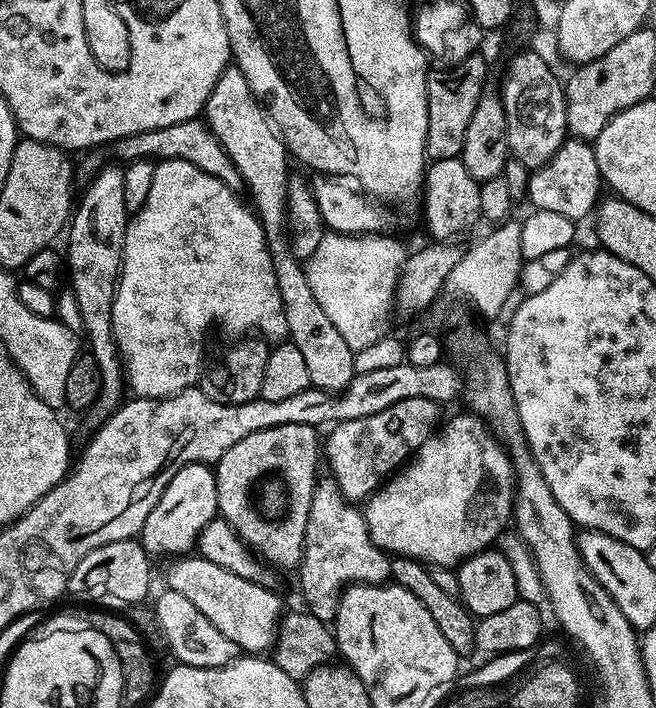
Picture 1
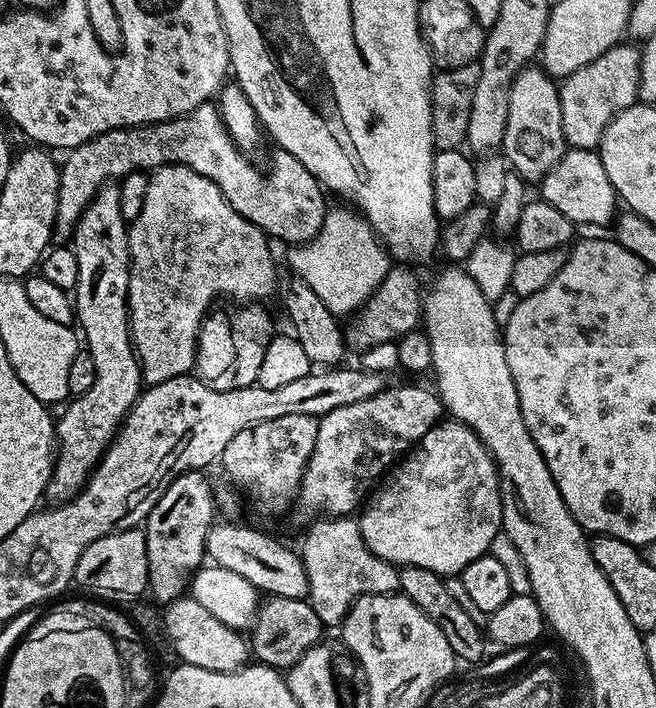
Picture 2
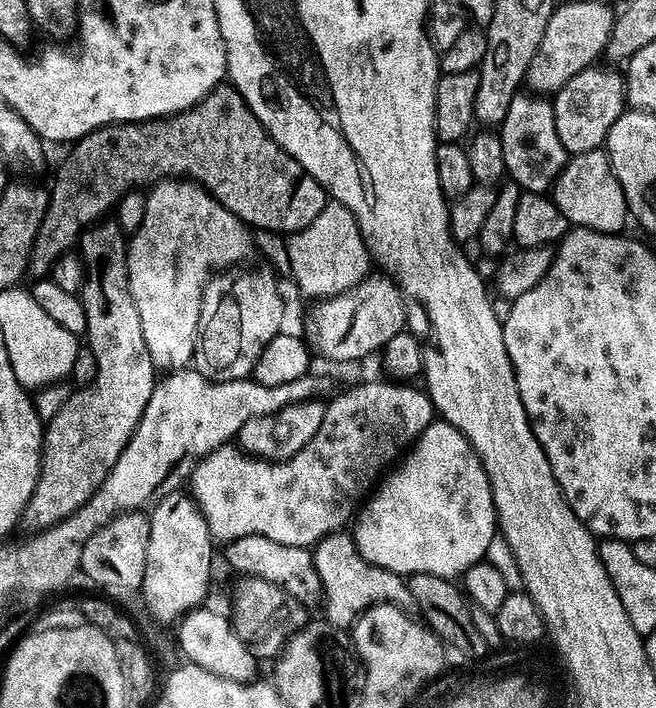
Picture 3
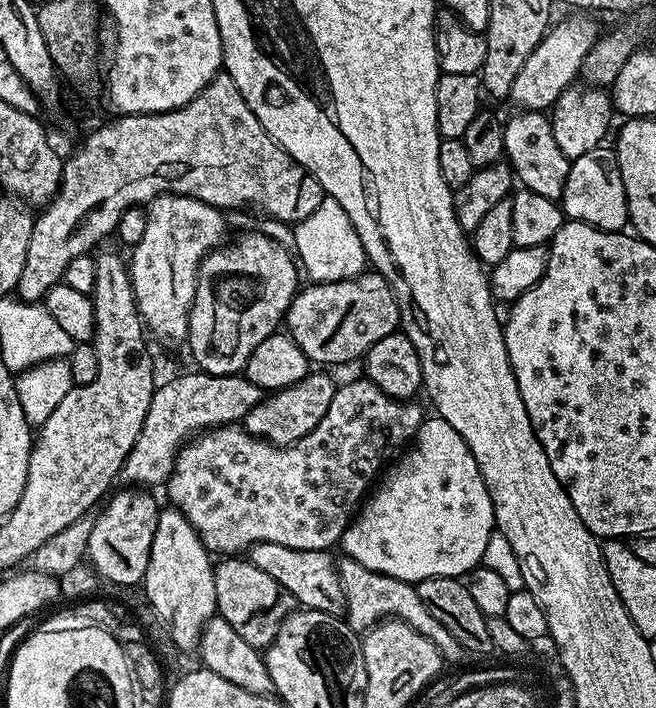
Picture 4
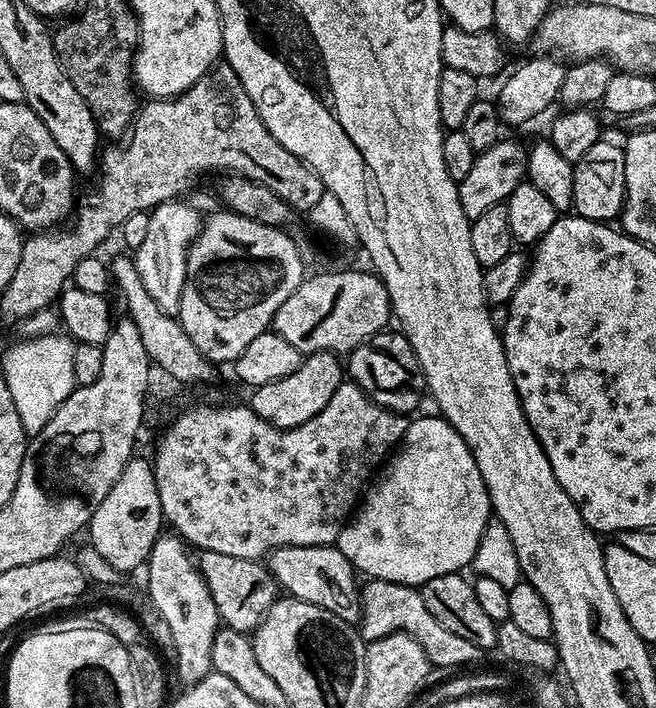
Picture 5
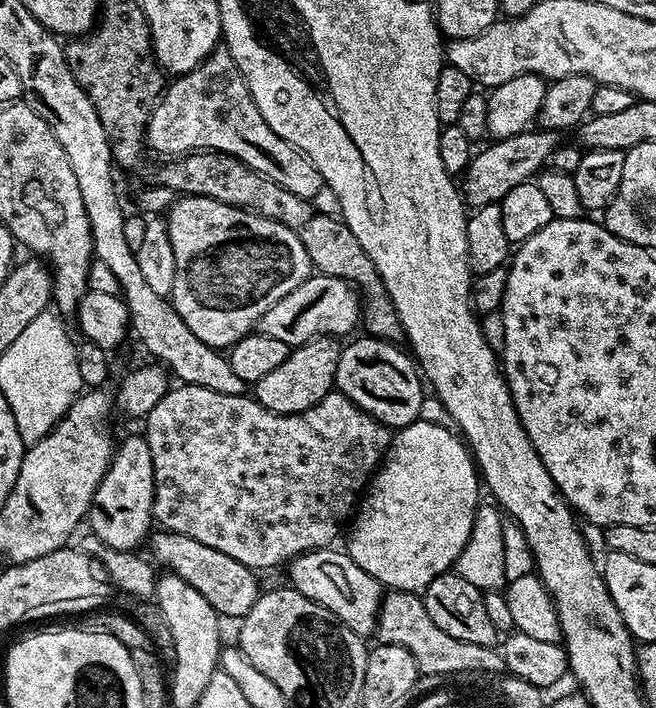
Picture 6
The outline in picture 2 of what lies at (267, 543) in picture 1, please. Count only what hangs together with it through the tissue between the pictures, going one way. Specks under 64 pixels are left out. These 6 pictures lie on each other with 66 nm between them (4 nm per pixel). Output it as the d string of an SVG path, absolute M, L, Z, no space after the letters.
M290 414L289 416L283 416L282 418L270 418L270 422L258 422L252 425L251 428L246 430L238 430L238 434L234 434L234 438L230 438L229 444L226 445L226 450L222 450L220 459L218 461L219 467L224 467L224 472L229 476L231 483L235 485L241 493L246 492L248 494L248 500L253 504L255 510L264 516L280 516L289 511L289 508L295 501L296 494L300 490L300 483L304 477L304 467L308 465L308 459L310 454L314 450L314 442L318 442L318 426L320 425L319 419L314 416L307 416L306 414Z

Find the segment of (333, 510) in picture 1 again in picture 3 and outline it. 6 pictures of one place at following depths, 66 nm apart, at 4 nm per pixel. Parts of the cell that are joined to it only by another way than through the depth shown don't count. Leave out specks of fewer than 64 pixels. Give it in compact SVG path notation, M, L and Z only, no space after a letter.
M341 530L322 538L311 549L311 554L324 591L323 615L335 628L351 629L359 616L375 604L394 604L405 610L413 607L407 579L398 572L366 562L366 558L358 554L356 541L347 531Z

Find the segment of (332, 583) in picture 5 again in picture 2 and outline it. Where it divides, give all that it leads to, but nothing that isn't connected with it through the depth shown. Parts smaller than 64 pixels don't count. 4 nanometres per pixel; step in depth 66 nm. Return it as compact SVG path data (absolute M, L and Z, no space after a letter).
M240 522L213 523L208 531L206 556L217 568L234 570L234 574L246 578L257 593L281 596L282 598L305 599L308 595L308 579L304 563L300 561L299 551L279 544L272 536L259 532L256 528L243 528Z

